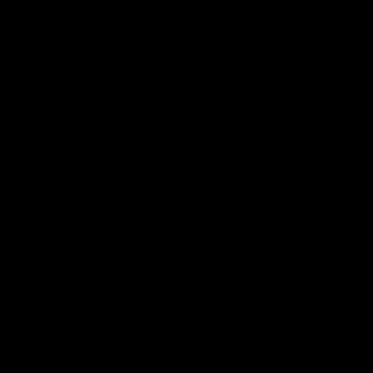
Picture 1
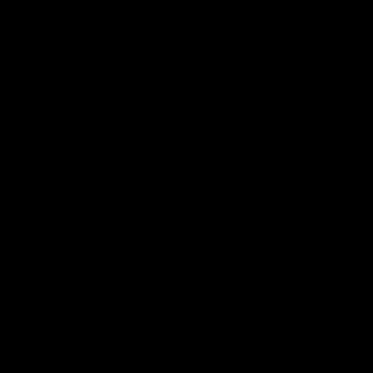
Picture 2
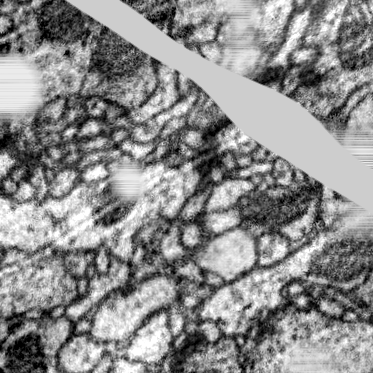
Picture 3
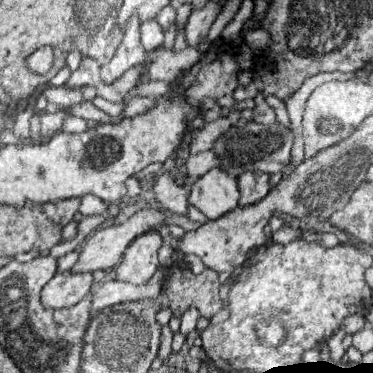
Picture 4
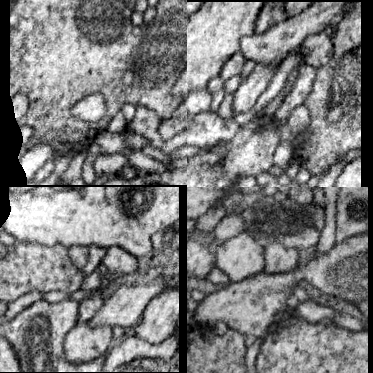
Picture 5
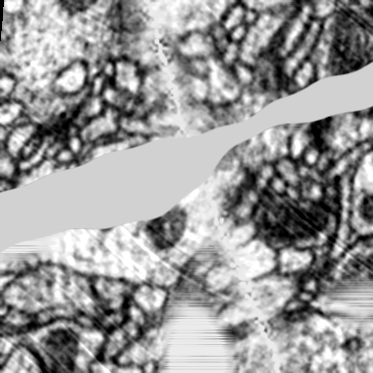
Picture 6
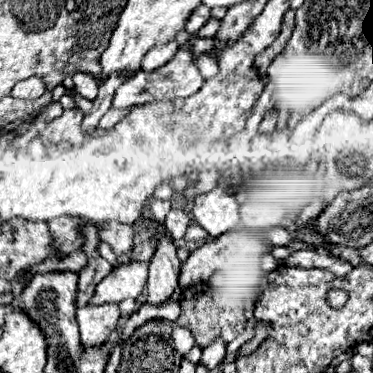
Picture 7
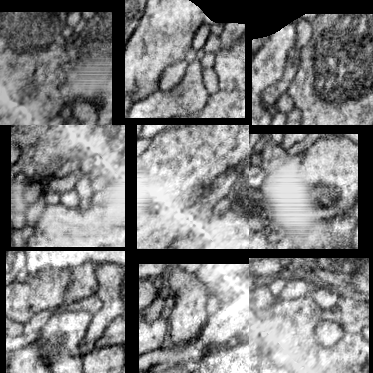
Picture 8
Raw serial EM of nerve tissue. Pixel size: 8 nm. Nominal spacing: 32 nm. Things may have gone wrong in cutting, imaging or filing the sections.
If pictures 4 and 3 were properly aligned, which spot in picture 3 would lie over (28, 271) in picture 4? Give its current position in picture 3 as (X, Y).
(43, 329)

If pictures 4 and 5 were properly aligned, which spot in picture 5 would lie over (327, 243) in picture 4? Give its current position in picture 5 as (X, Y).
(353, 329)

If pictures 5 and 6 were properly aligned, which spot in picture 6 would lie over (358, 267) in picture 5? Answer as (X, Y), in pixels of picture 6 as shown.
(372, 264)

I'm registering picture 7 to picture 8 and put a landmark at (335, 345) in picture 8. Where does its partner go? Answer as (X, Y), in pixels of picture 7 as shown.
(343, 308)

